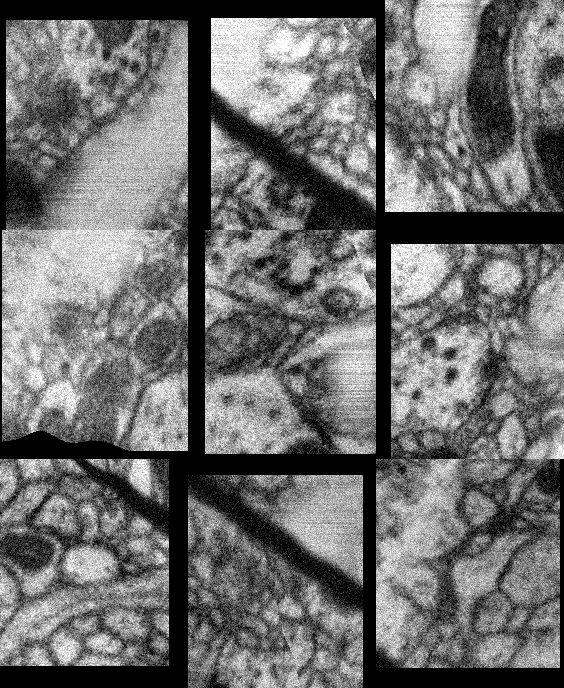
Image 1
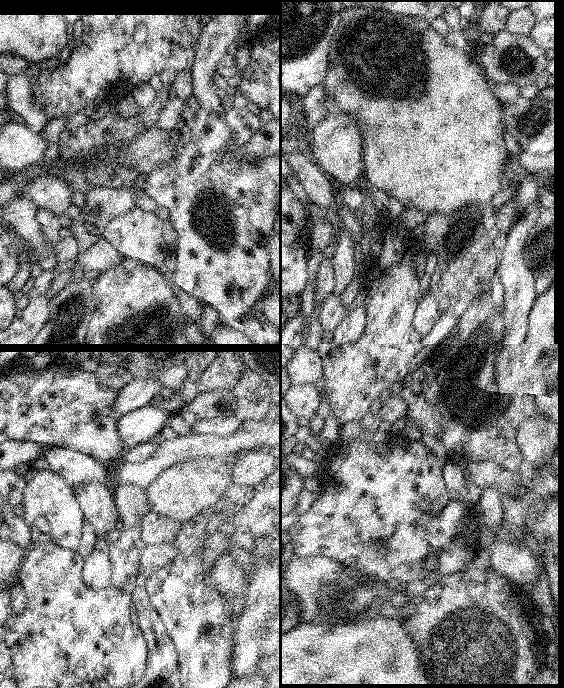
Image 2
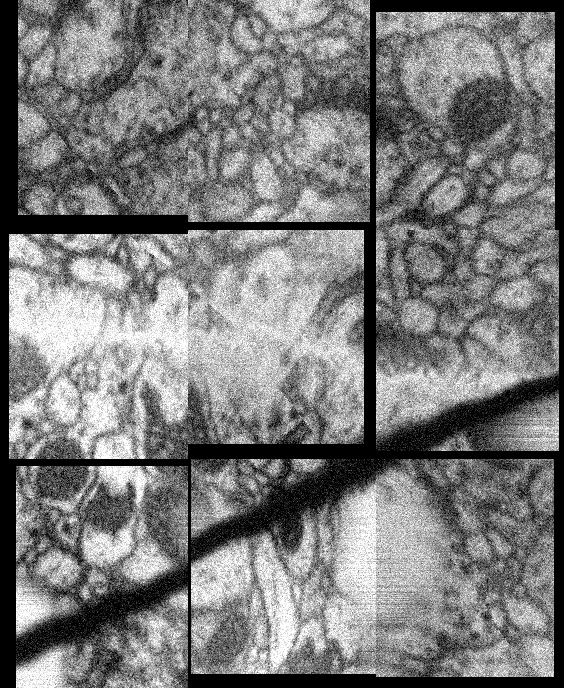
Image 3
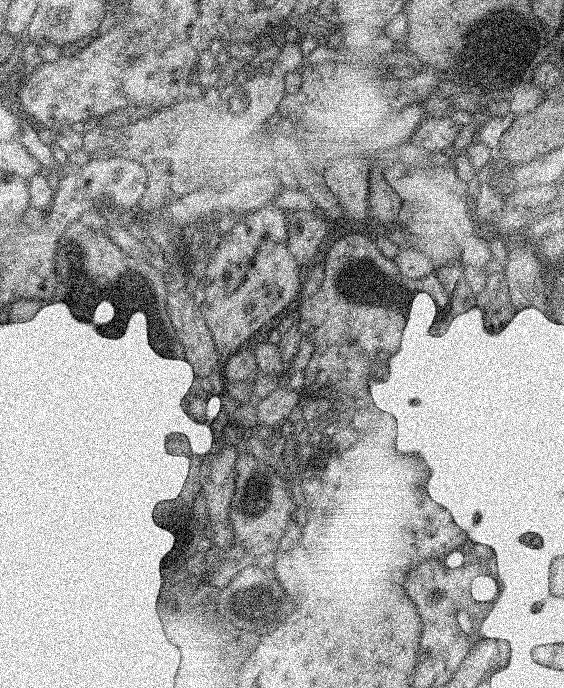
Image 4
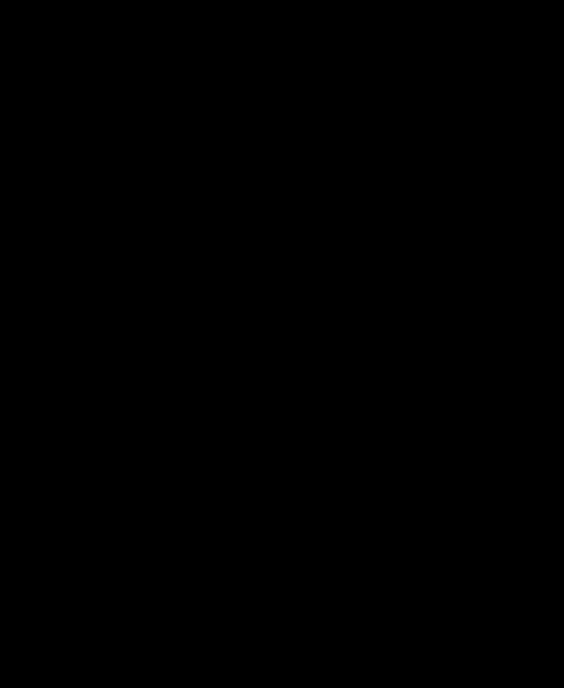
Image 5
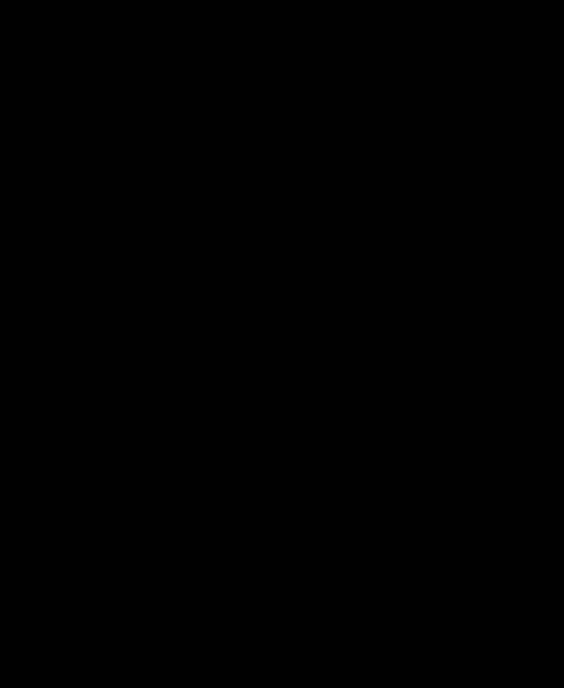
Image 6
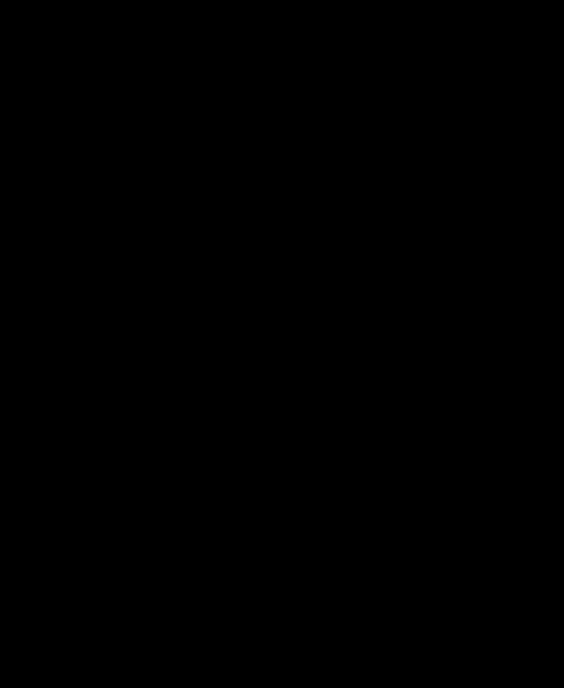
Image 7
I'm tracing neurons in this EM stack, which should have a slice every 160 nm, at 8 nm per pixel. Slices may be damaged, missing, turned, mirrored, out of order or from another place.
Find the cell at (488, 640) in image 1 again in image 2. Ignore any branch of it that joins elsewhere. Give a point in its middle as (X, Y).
(152, 558)

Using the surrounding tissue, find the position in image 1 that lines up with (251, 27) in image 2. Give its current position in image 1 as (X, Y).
(360, 36)

